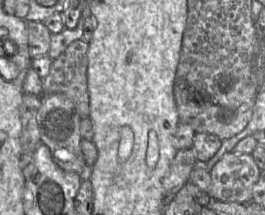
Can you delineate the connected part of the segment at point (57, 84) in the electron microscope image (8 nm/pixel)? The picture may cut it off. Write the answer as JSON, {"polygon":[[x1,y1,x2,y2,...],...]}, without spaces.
{"polygon":[[83,39,73,41,53,60,49,74,43,78,43,94,60,93,69,98,80,118,89,117,87,85,89,43]]}

